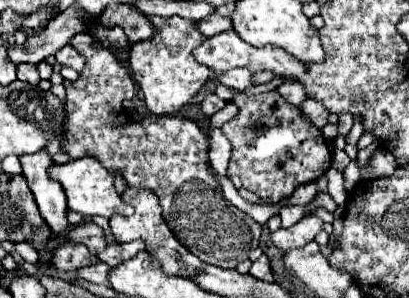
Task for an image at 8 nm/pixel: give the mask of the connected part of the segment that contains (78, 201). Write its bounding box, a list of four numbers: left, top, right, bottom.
[50,157,134,219]

